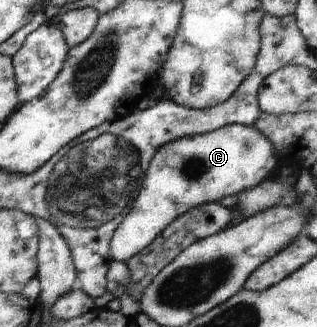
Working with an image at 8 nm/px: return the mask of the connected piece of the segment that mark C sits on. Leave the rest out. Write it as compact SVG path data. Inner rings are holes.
M226 125L202 135L190 135L172 141L156 150L146 168L142 187L135 196L129 214L116 227L110 240L110 257L113 261L126 263L139 251L146 249L172 221L184 215L192 207L216 203L222 197L238 195L242 191L254 189L271 172L280 167L275 155L274 145L256 131L255 127L245 125ZM168 155L182 157L182 169L170 167L166 163Z

